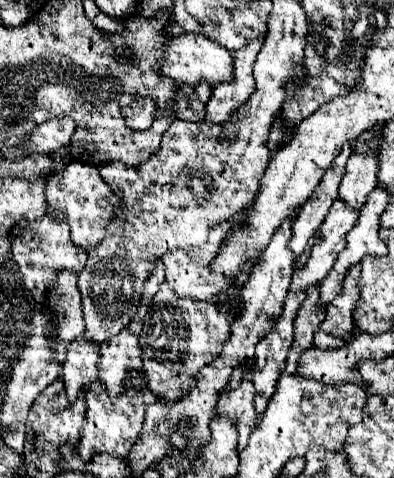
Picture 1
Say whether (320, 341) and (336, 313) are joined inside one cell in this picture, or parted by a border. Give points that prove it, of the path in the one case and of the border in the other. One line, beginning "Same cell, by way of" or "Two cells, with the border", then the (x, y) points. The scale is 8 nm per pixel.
Two cells, with the border (320, 329), (323, 332), (326, 332), (327, 334), (337, 335), (338, 337), (344, 338)

